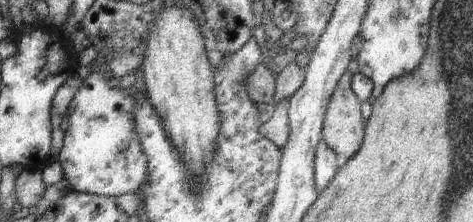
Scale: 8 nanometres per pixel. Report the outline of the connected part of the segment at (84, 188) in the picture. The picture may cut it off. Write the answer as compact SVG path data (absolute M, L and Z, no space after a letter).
M90 73L81 79L80 87L76 90L69 103L69 126L63 132L63 147L57 162L61 166L64 179L76 192L118 198L124 194L140 194L142 187L148 182L148 158L140 148L138 132L134 126L134 114L129 108L134 106L134 91L120 88L108 73Z

